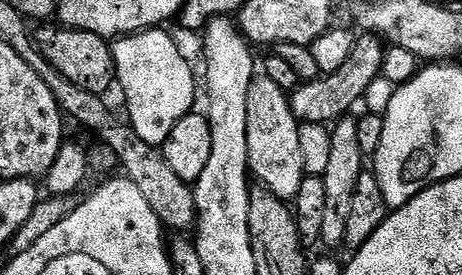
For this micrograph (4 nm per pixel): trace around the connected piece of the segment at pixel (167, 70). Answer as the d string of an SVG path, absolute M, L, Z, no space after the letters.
M162 27L149 28L145 32L134 32L132 36L120 36L111 44L117 84L118 87L123 87L123 92L127 95L127 112L131 115L129 117L131 128L149 145L158 148L168 140L177 122L181 122L181 118L188 116L196 107L195 72L191 69L190 62L183 57L178 42L163 31L167 30Z

